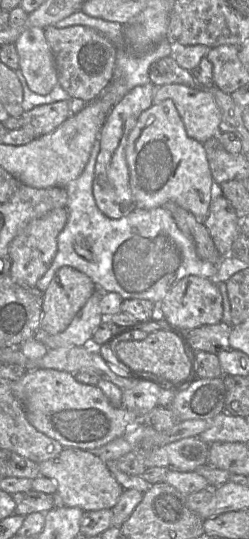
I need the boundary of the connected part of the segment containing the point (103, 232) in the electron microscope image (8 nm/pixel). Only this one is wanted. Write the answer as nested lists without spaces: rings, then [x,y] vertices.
[[[98,136],[83,171],[66,186],[68,220],[58,235],[56,256],[35,287],[44,292],[60,267],[71,266],[88,275],[102,292],[116,292],[122,299],[146,299],[157,303],[188,275],[214,278],[218,263],[198,256],[194,243],[181,232],[171,213],[164,207],[136,207],[119,219],[109,218],[100,211],[93,195],[94,170],[99,151]]]

